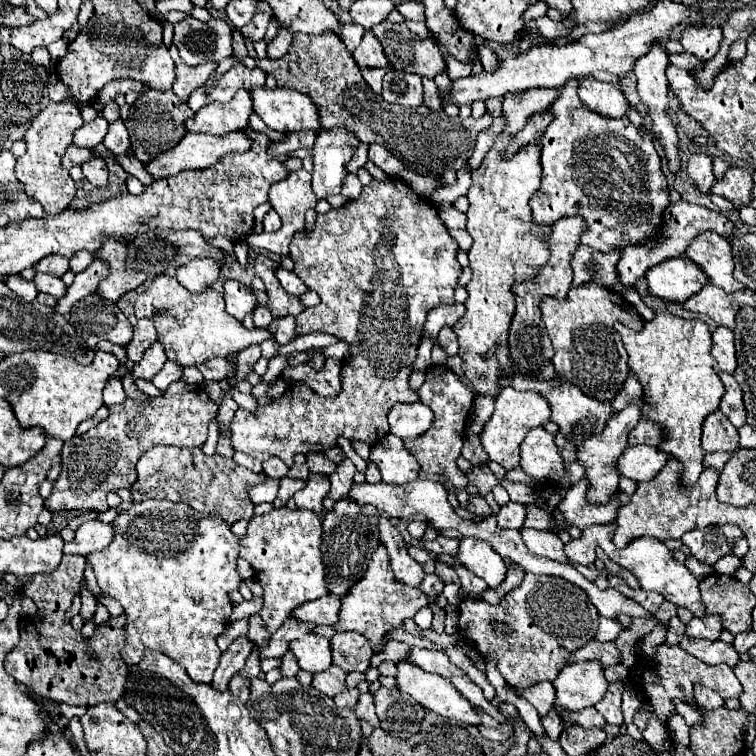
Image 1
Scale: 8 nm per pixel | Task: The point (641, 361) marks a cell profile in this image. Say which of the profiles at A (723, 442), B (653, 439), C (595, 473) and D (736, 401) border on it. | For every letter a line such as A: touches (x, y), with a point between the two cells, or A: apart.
A: touches (701, 430)
B: touches (659, 426)
C: touches (642, 408)
D: touches (724, 389)

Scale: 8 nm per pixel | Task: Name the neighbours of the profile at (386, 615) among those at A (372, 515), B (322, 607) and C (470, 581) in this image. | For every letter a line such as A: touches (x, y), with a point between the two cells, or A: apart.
A: touches (363, 575)
B: touches (338, 612)
C: apart

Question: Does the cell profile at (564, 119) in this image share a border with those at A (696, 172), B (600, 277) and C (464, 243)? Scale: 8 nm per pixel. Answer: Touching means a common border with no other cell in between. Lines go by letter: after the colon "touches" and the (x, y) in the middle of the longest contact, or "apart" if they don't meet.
A: apart
B: touches (598, 250)
C: apart

